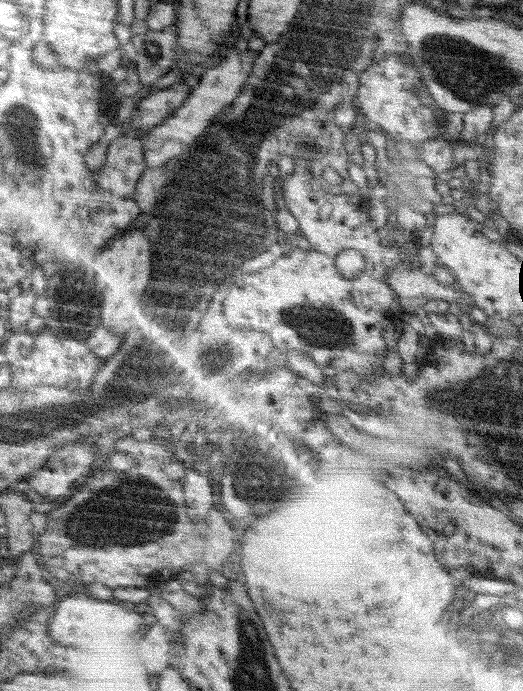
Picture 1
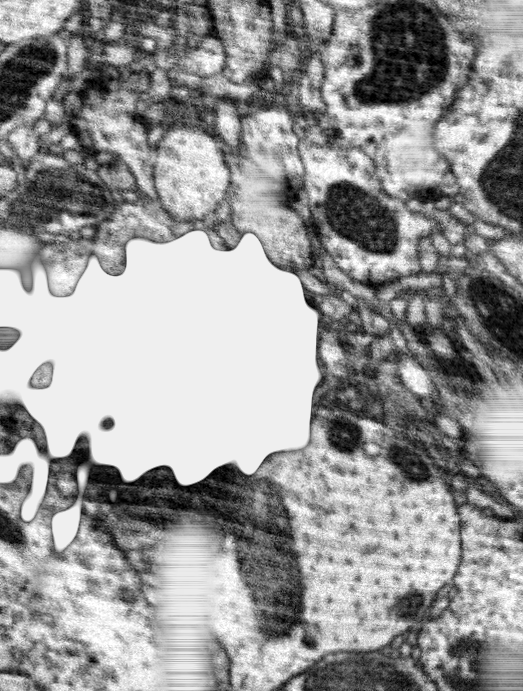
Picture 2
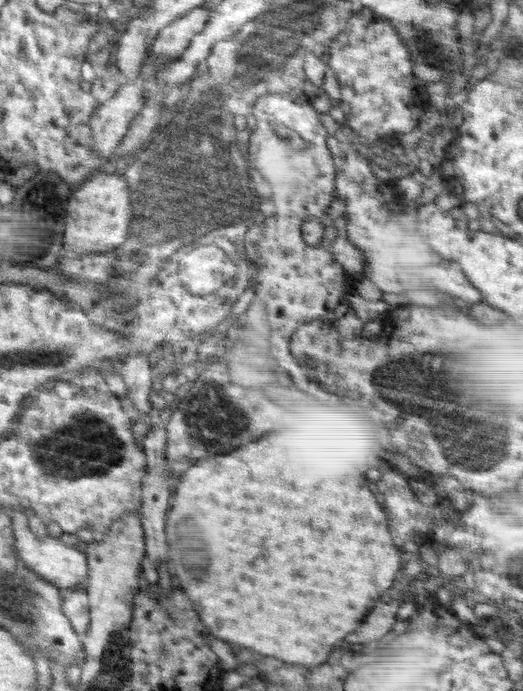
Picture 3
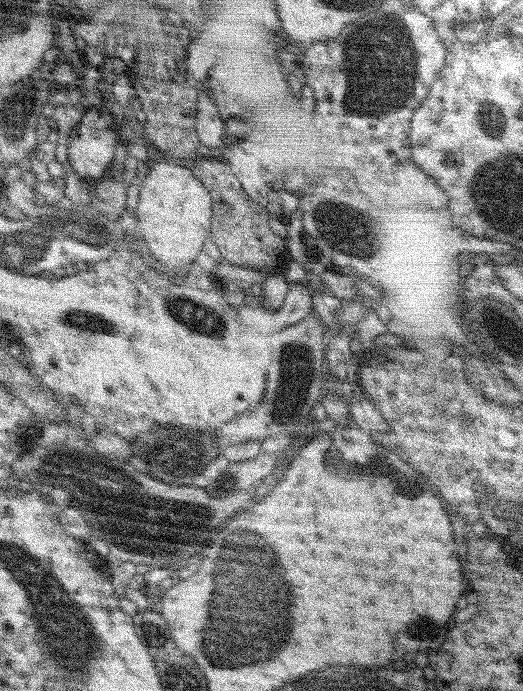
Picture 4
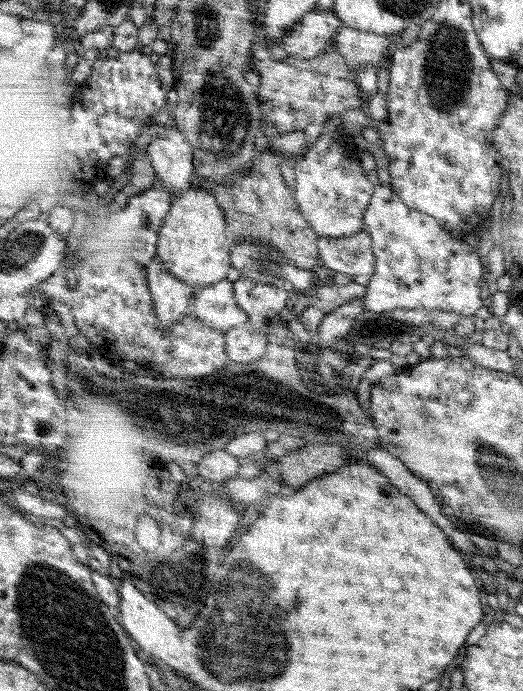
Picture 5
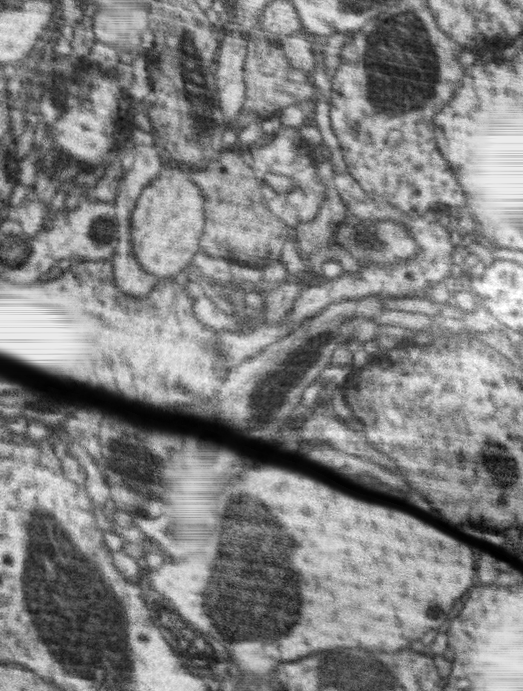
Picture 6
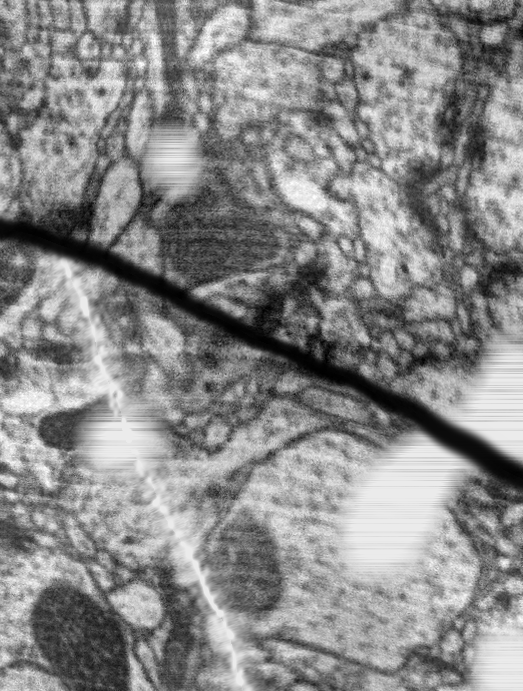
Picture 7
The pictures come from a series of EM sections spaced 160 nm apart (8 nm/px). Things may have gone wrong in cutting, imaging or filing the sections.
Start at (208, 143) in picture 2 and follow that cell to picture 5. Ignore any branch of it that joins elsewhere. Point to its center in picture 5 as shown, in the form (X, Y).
(196, 247)

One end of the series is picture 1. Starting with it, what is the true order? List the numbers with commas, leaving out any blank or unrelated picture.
1, 3, 7, 5, 6, 4, 2

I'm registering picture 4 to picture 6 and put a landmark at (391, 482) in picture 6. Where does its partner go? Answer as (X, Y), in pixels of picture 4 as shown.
(395, 482)

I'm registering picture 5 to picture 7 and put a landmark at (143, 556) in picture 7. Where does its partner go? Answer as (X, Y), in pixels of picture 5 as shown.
(140, 577)

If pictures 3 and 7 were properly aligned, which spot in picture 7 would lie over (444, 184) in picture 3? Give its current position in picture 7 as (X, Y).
(467, 216)

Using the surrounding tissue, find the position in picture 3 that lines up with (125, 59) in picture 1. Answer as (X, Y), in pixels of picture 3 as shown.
(105, 18)

